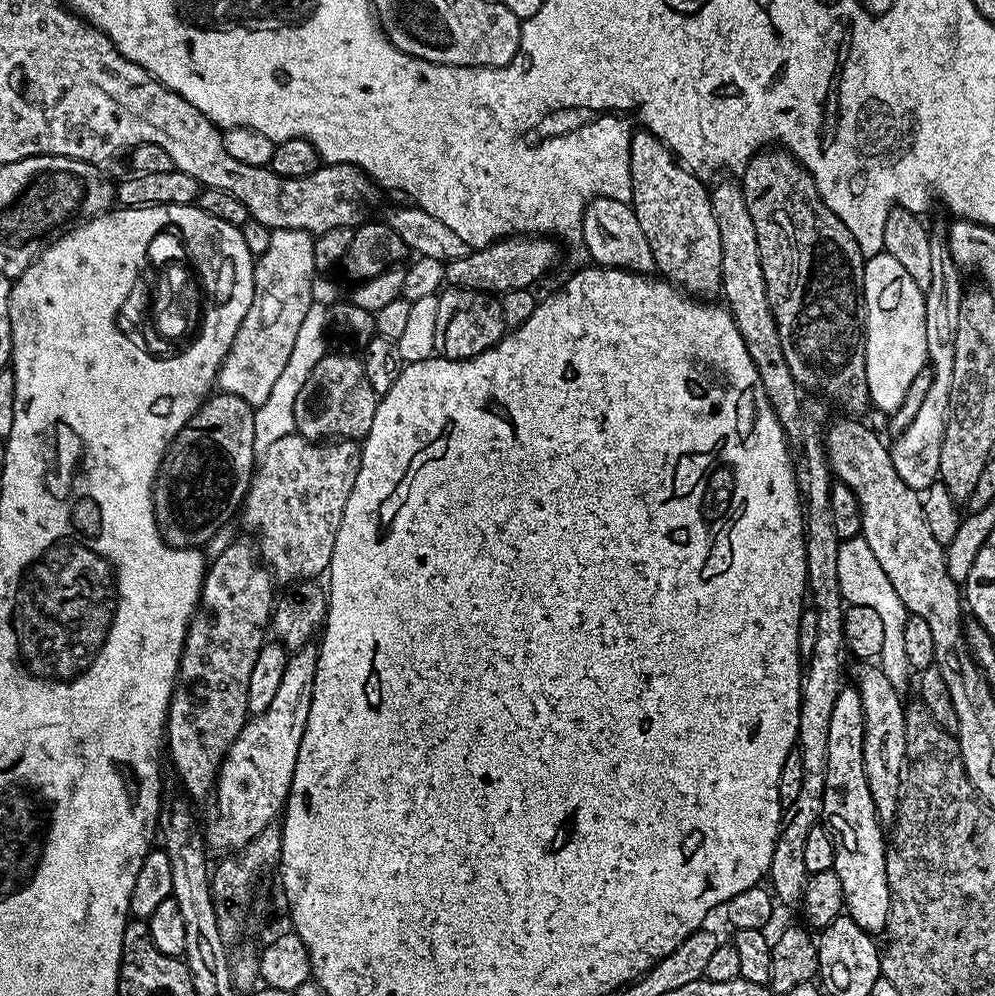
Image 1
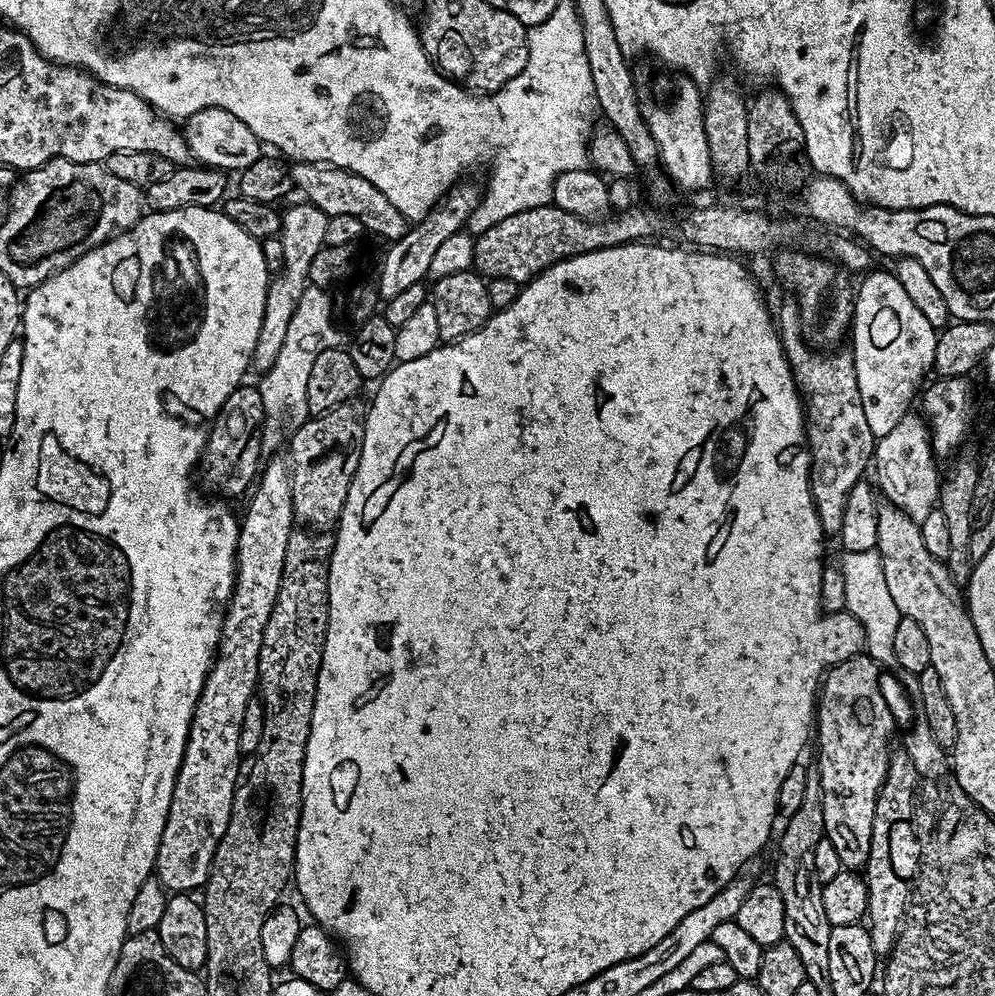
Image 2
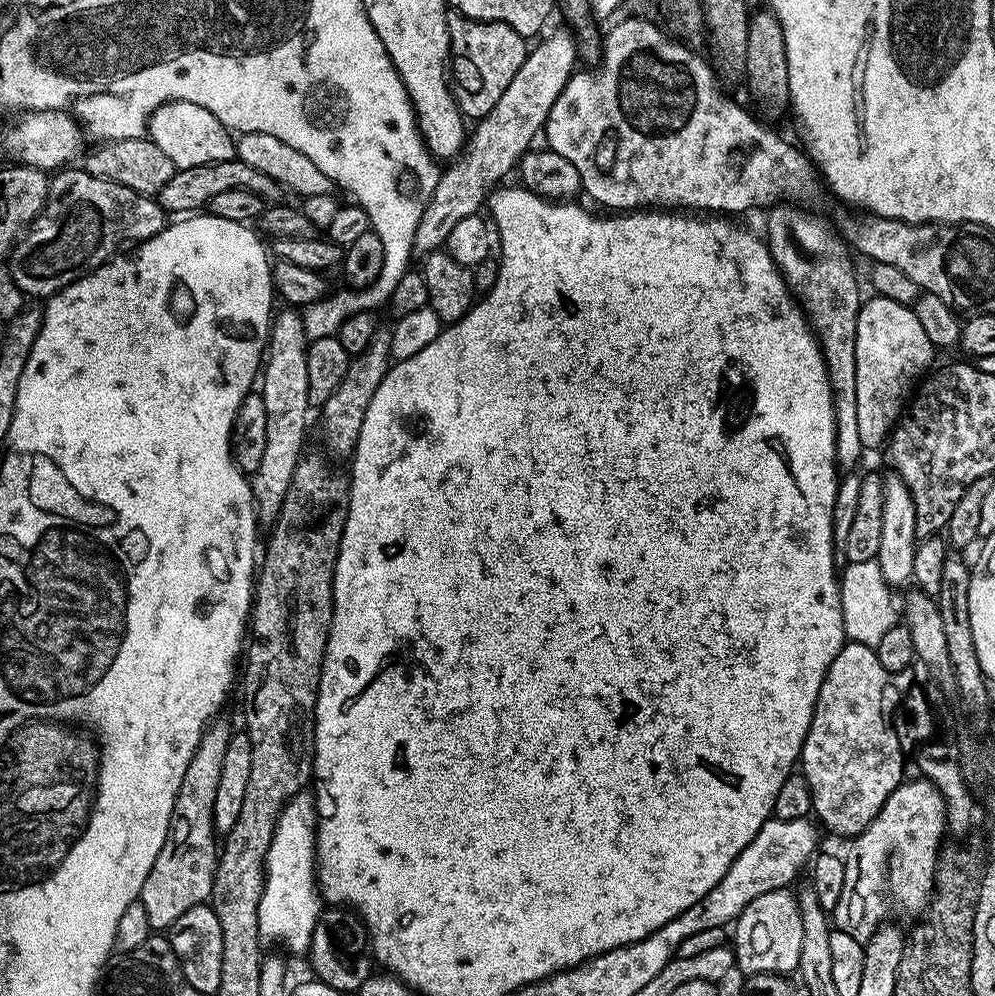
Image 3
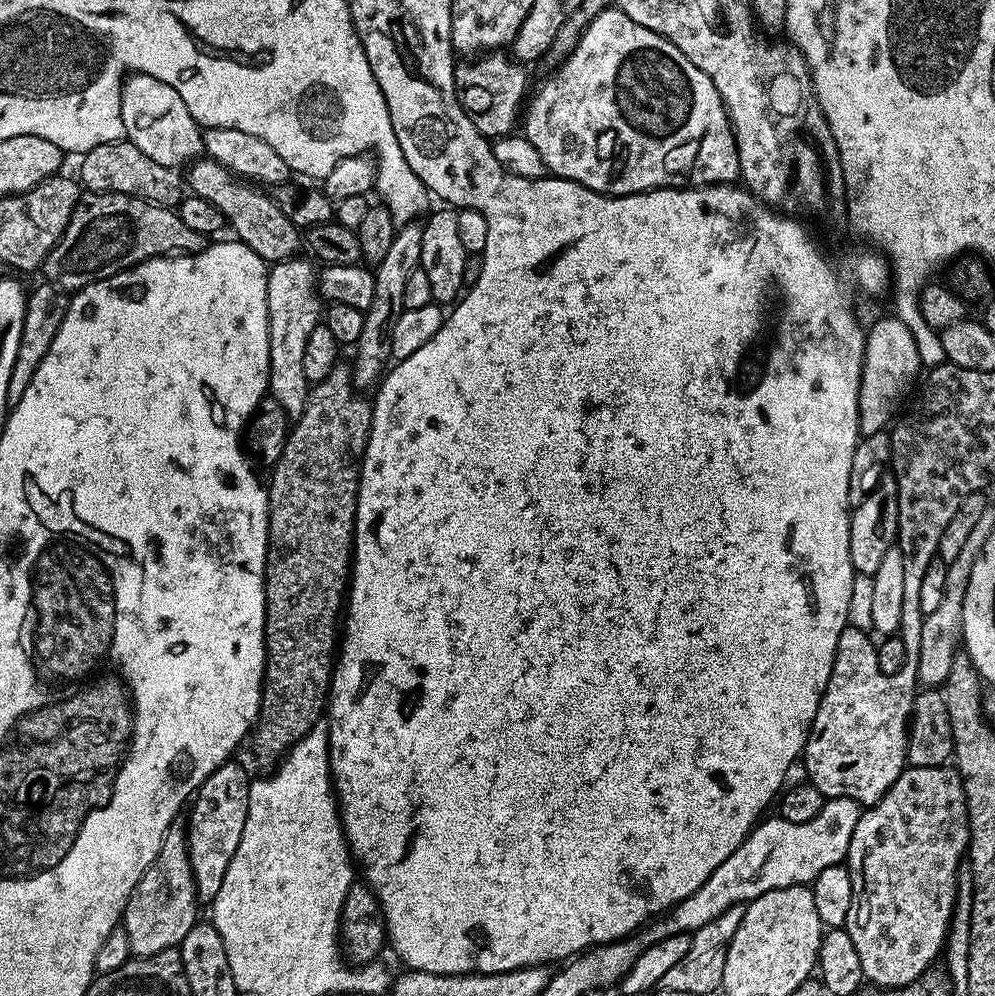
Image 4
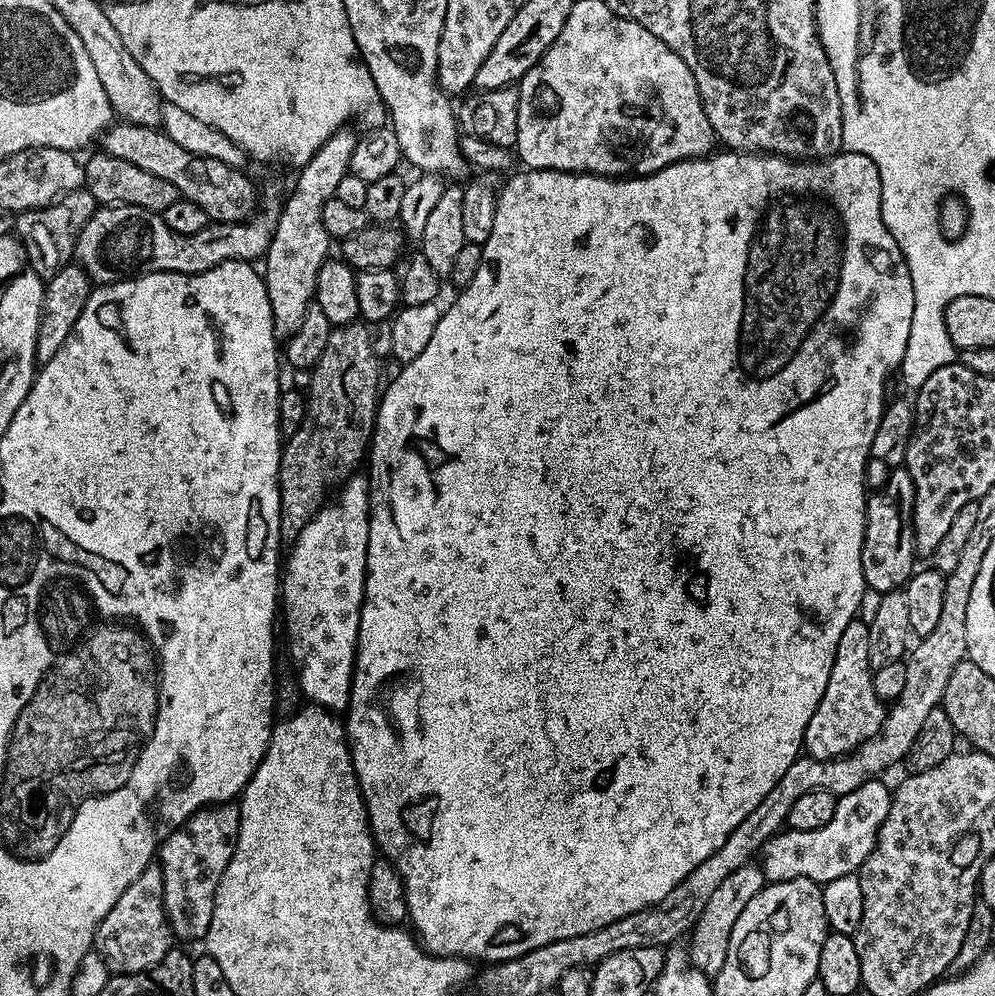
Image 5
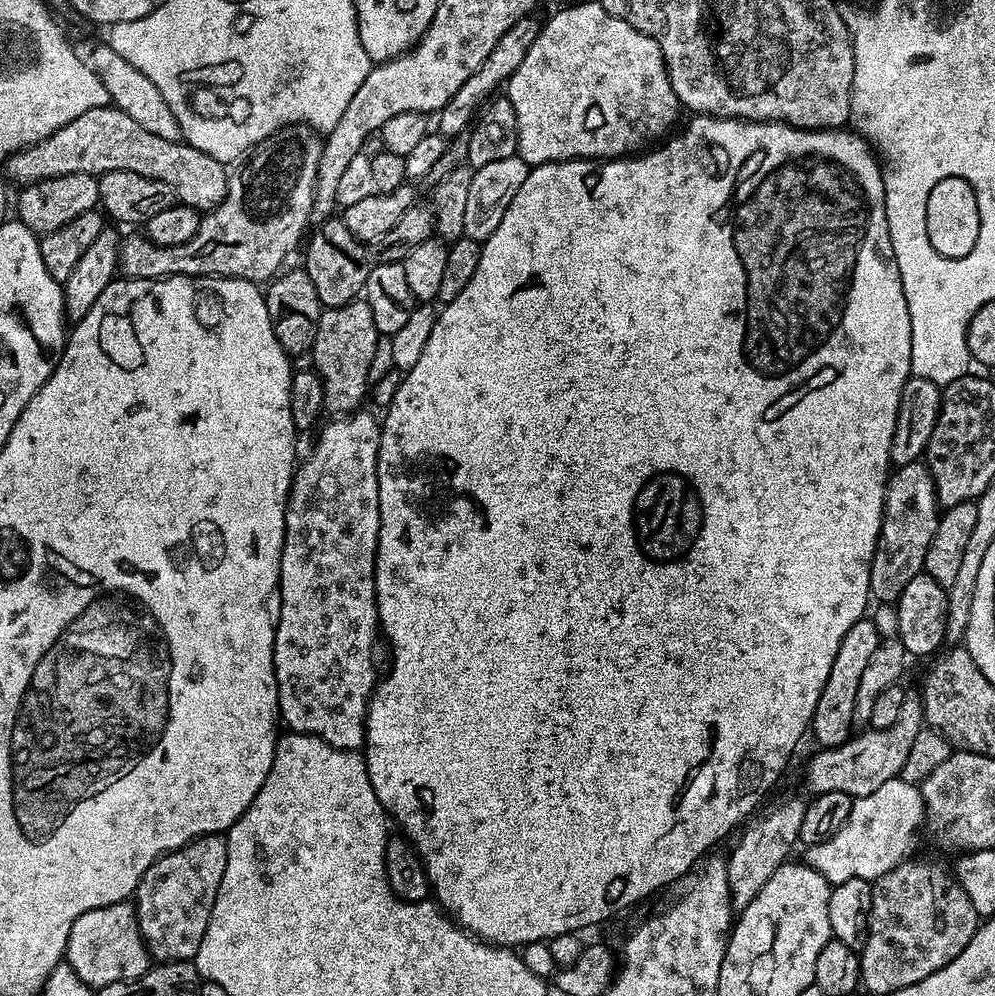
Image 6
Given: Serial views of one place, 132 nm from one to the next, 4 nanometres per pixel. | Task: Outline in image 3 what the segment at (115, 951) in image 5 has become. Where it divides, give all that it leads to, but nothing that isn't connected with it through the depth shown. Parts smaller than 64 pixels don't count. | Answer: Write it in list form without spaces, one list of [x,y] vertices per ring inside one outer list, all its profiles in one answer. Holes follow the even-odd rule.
[[[224,718],[209,724],[198,742],[198,750],[194,750],[194,758],[190,758],[190,766],[186,766],[182,786],[178,786],[166,842],[162,850],[158,850],[158,858],[154,858],[150,874],[146,874],[146,882],[142,882],[138,901],[142,906],[146,906],[146,914],[150,917],[150,926],[154,930],[171,928],[174,922],[178,922],[178,918],[182,918],[182,914],[186,914],[186,910],[190,910],[190,906],[203,904],[212,895],[218,859],[214,798],[218,795],[222,762],[233,731],[233,725],[228,725]]]

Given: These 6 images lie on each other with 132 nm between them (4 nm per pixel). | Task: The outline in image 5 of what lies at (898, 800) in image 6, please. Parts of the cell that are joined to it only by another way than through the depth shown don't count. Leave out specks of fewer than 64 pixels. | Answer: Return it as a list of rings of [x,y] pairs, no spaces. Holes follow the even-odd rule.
[[[880,778],[868,780],[858,786],[858,790],[839,797],[834,806],[834,818],[818,830],[781,830],[767,840],[758,853],[765,881],[810,878],[823,886],[834,878],[842,878],[842,874],[859,873],[874,850],[876,835],[892,805],[892,792],[884,782]]]

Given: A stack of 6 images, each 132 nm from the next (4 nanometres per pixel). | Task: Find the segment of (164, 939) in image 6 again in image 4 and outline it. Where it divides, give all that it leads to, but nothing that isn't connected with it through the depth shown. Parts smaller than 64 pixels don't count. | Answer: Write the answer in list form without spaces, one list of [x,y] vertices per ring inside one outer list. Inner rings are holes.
[[[236,763],[218,766],[218,770],[214,770],[206,782],[202,782],[191,805],[192,813],[186,819],[188,853],[196,883],[196,898],[204,906],[211,905],[212,899],[218,894],[222,878],[226,878],[226,866],[230,866],[230,858],[234,858],[234,850],[238,850],[238,842],[242,842],[242,829],[246,827],[250,775],[242,765]]]

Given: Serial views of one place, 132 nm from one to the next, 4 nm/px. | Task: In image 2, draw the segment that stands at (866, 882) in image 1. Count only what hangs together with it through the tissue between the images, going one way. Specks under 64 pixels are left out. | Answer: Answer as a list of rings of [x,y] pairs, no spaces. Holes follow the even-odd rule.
[[[861,654],[846,658],[840,664],[829,667],[823,677],[824,689],[819,689],[818,703],[814,709],[814,744],[820,747],[820,785],[822,786],[822,814],[824,815],[824,834],[834,842],[841,865],[848,870],[863,869],[870,854],[870,830],[874,822],[874,806],[878,790],[886,778],[892,731],[896,720],[892,708],[880,689],[881,665],[871,656]]]

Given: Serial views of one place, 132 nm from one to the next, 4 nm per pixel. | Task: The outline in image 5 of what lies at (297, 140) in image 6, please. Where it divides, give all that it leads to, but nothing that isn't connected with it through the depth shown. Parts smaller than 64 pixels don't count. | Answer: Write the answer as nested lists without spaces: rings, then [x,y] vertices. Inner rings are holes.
[[[268,184],[258,196],[258,211],[238,224],[210,222],[198,234],[183,236],[166,226],[163,215],[138,206],[97,207],[76,243],[75,263],[86,270],[93,285],[134,280],[151,272],[198,274],[227,260],[256,262],[267,252],[280,217],[282,192]]]

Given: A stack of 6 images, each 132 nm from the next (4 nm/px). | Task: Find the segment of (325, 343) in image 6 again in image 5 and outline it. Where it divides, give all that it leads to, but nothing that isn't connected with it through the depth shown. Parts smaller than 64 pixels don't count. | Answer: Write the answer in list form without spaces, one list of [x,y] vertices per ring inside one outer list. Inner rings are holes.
[[[364,322],[333,328],[330,338],[326,338],[326,350],[322,350],[322,358],[318,358],[316,367],[311,369],[312,381],[306,387],[306,418],[302,418],[302,426],[298,426],[298,430],[294,430],[294,434],[283,441],[280,453],[280,531],[285,541],[295,541],[296,534],[301,532],[306,522],[310,522],[312,515],[325,503],[324,495],[328,487],[353,475],[369,451],[382,388],[380,360],[372,349],[368,331],[369,325]]]

